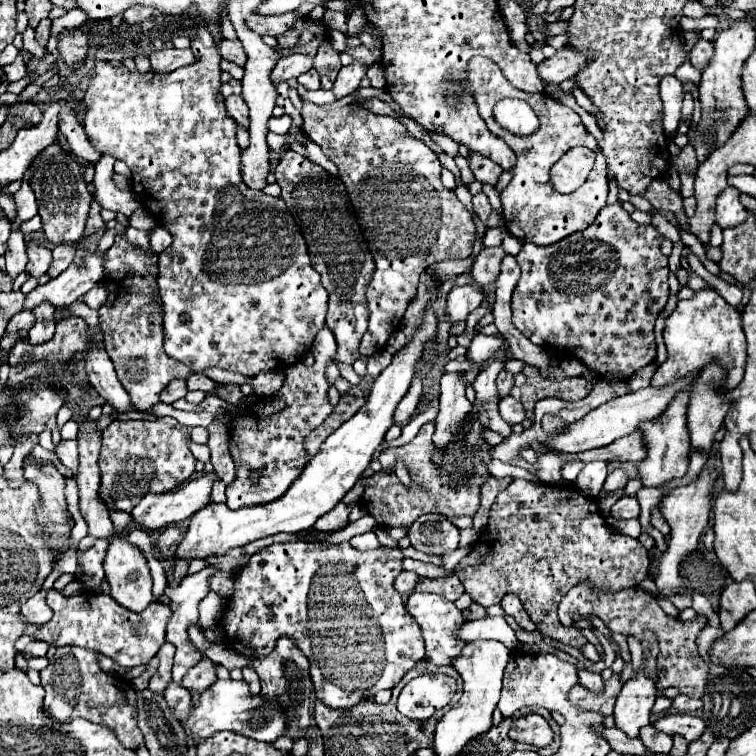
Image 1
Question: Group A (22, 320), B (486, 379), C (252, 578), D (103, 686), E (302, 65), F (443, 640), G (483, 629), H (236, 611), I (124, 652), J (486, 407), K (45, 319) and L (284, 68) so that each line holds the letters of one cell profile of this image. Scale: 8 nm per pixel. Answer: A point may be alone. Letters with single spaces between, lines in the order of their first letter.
A
B J
C H
D
E L
F
G
I
K

